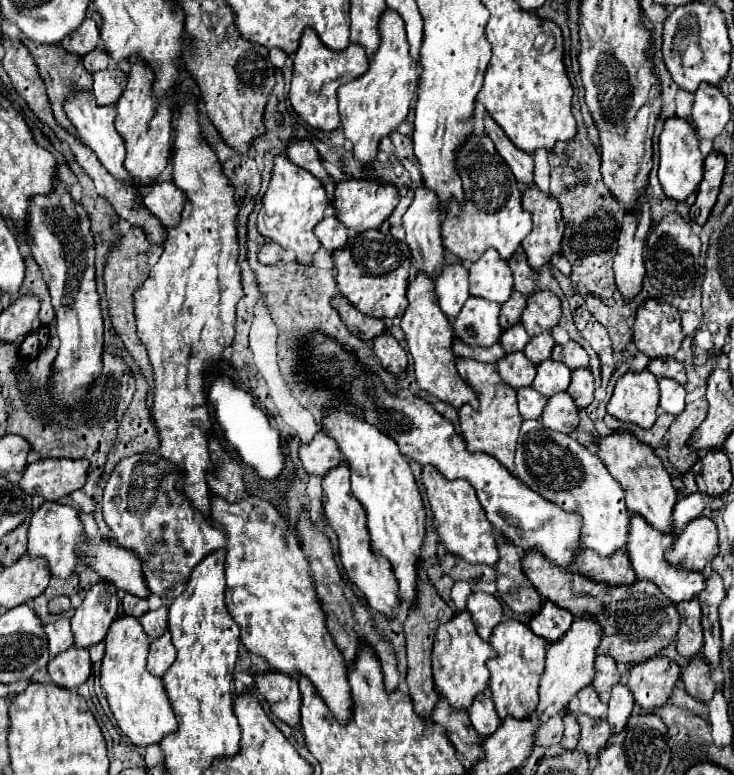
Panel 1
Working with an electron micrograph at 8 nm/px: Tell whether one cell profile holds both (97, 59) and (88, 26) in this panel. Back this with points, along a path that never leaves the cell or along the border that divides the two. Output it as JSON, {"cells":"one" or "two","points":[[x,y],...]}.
{"cells":"two","points":[[82,58],[85,55],[87,55],[87,53],[90,53],[91,51],[93,51],[93,49],[96,49],[98,46],[101,45]]}

